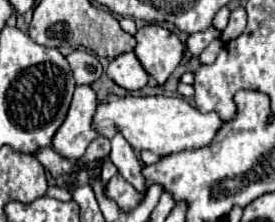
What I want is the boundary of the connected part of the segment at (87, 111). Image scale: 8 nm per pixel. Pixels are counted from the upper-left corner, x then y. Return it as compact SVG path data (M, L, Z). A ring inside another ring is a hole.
M79 85L75 89L69 113L51 141L51 147L67 161L73 163L79 161L89 143L99 137L99 133L91 129L91 117L95 113L95 105L97 105L95 91L89 85Z

